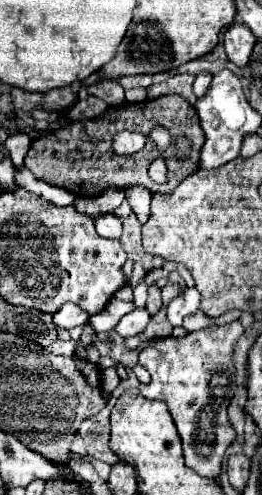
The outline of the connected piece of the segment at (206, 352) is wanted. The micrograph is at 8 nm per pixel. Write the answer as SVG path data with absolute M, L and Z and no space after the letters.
M233 321L221 327L207 327L207 333L195 331L185 337L153 339L139 353L139 363L151 373L151 381L139 385L147 399L167 403L183 441L187 467L203 477L217 477L227 447L235 441L235 429L227 417L227 405L237 389L233 349L243 335L243 325Z

